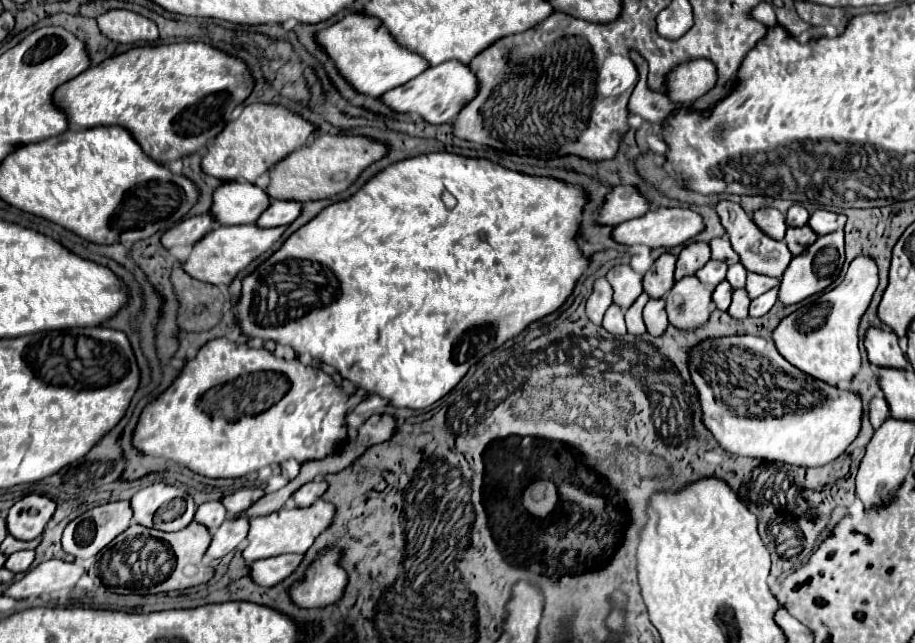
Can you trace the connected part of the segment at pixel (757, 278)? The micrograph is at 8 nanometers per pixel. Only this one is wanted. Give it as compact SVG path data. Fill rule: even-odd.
M749 273L747 275L747 293L749 293L749 297L751 299L755 299L755 297L759 297L759 295L763 295L765 291L769 291L769 289L773 289L773 287L777 287L779 285L779 281L777 279L773 279L773 277L763 277L763 275L759 275L759 273Z

